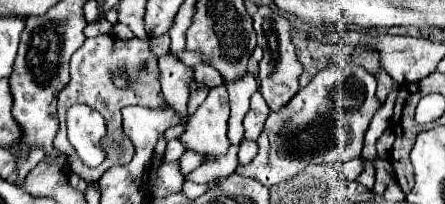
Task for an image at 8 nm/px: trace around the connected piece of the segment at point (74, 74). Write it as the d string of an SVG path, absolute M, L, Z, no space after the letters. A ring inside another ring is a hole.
M100 34L96 38L84 40L84 44L70 58L70 82L56 96L58 98L60 130L54 138L54 146L56 146L58 154L66 160L66 168L70 174L78 174L86 182L98 182L102 178L102 174L108 170L108 154L106 154L106 160L98 168L88 168L74 154L74 148L70 146L70 142L66 138L66 112L68 112L68 108L74 106L74 102L76 102L76 104L86 104L86 106L98 110L106 120L106 152L108 152L110 142L120 142L124 146L124 154L118 158L118 164L128 164L134 156L134 144L128 140L128 136L124 136L122 120L120 120L120 108L124 104L140 104L144 108L166 108L168 102L162 96L158 78L160 78L158 58L150 50L148 38L136 38L134 36L130 40L122 40L114 34ZM114 64L130 64L130 68L134 68L134 72L138 72L138 76L142 76L142 84L134 84L134 88L114 88L110 84L110 68L114 68Z

